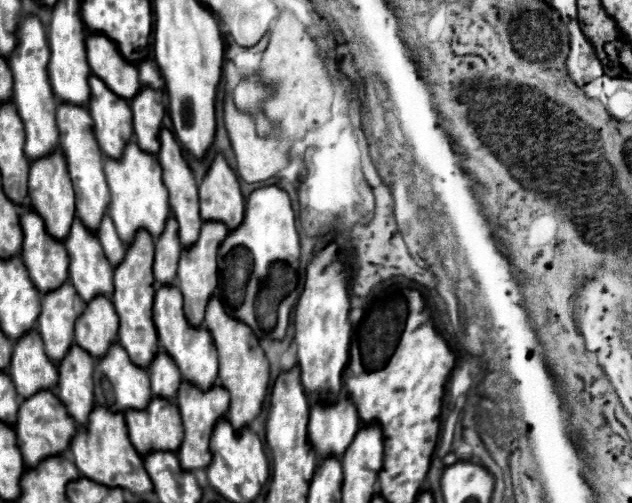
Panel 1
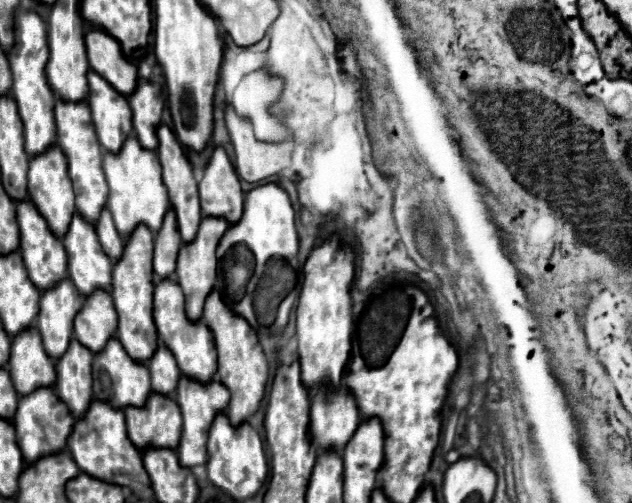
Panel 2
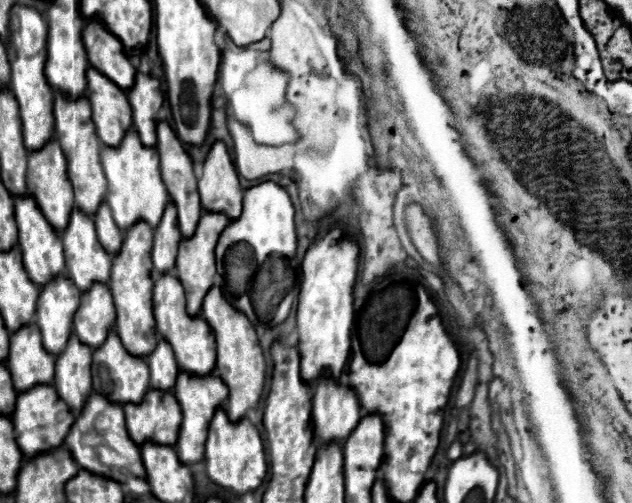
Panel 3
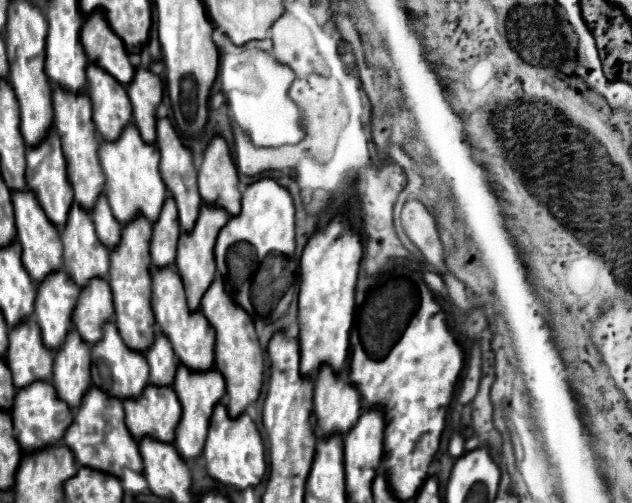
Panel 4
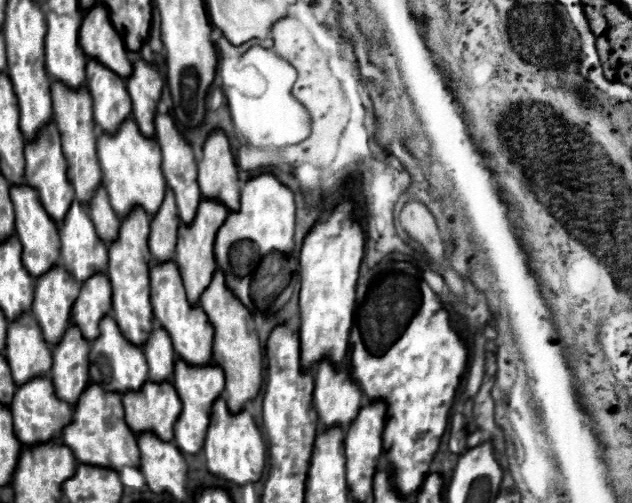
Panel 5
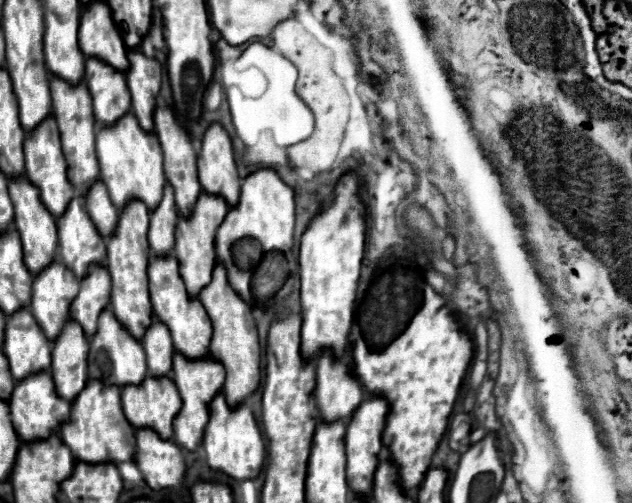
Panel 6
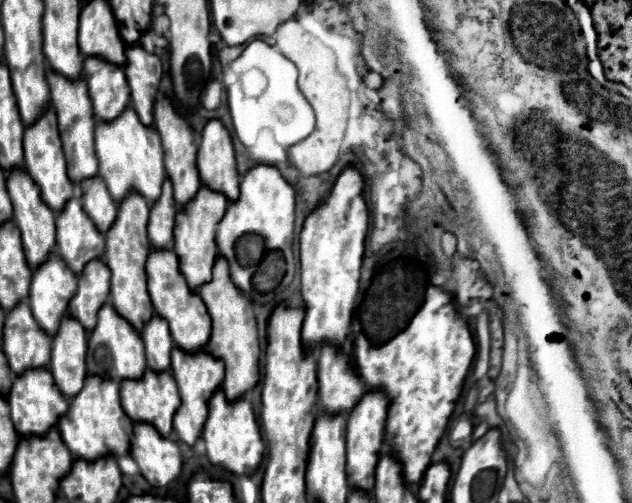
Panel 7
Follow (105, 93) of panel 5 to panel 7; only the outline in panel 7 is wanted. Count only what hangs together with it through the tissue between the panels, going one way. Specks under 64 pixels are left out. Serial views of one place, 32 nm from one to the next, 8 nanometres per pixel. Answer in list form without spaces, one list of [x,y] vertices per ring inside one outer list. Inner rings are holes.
[[[86,58],[82,78],[88,84],[92,108],[98,118],[112,120],[128,106],[130,88],[122,68],[102,58]]]

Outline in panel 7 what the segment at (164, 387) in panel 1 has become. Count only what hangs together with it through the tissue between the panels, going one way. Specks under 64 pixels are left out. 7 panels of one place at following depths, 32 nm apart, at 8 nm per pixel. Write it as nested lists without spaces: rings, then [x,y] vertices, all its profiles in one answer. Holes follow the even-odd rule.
[[[152,314],[148,328],[144,328],[144,352],[146,362],[152,370],[168,370],[170,368],[170,350],[172,350],[172,334],[168,332],[168,324],[158,314]]]

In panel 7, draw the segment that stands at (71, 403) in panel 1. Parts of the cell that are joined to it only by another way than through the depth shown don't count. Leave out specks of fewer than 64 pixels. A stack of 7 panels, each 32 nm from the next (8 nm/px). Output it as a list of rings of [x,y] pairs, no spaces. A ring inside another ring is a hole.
[[[68,314],[62,316],[58,332],[52,338],[48,368],[66,398],[72,398],[82,390],[86,378],[86,350],[88,338],[84,326]]]

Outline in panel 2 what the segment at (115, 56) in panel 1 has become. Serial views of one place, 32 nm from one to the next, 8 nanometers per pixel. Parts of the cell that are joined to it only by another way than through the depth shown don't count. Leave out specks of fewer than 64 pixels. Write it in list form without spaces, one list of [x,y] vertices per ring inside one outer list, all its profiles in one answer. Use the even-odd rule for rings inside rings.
[[[96,26],[84,32],[84,46],[88,48],[88,64],[102,78],[106,78],[118,92],[130,96],[136,88],[138,70],[132,66],[120,48],[120,42]]]

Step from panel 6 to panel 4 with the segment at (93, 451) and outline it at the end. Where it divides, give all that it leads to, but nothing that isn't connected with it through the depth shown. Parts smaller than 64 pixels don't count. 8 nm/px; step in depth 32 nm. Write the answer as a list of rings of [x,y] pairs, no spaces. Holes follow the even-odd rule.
[[[90,386],[90,390],[84,394],[80,408],[76,410],[74,422],[66,428],[62,440],[74,452],[74,458],[80,466],[104,470],[104,472],[116,474],[118,478],[122,476],[124,468],[142,472],[142,458],[140,458],[138,442],[132,440],[132,434],[128,432],[128,426],[124,422],[122,402],[112,400],[112,396],[108,396],[106,392],[100,392],[100,388],[96,386]]]

